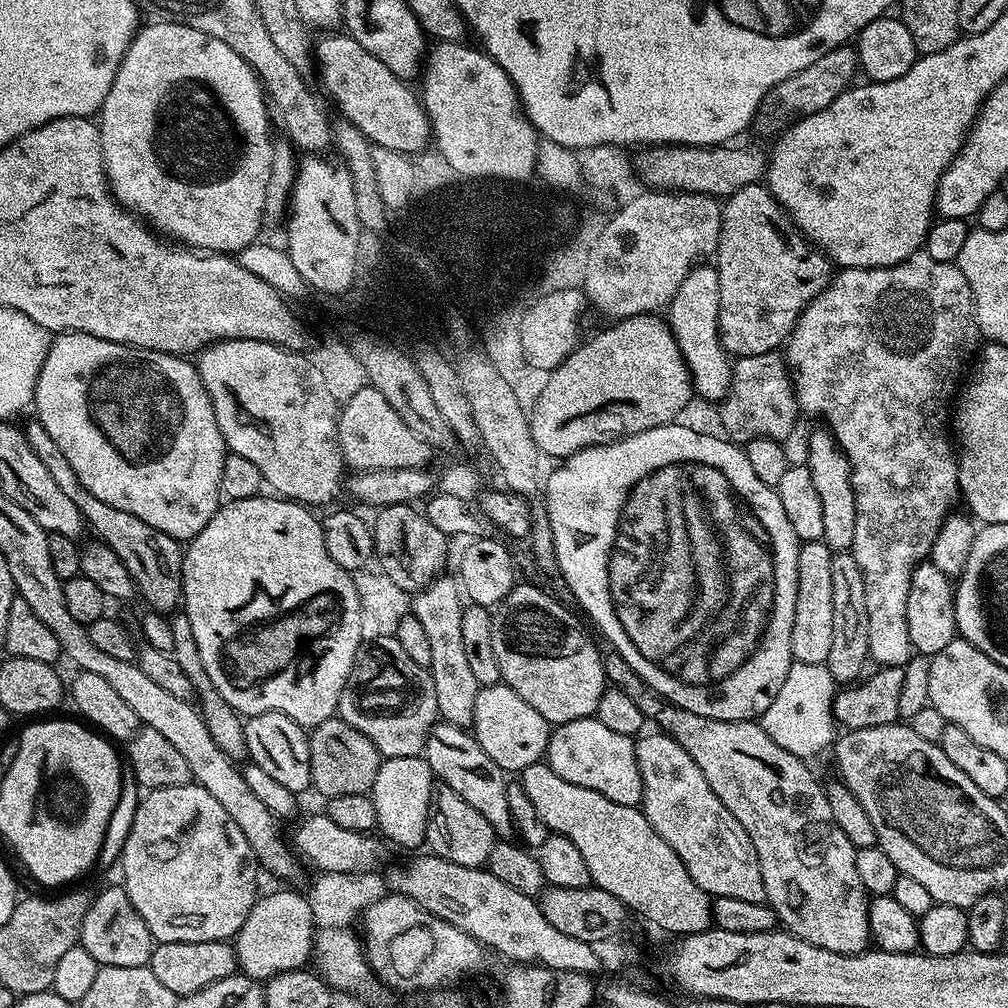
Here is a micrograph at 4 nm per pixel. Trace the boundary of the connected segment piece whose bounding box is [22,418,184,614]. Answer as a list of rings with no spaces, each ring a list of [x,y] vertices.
[[[35,418],[29,419],[28,425],[23,425],[24,437],[30,442],[34,454],[46,466],[46,471],[54,477],[54,482],[66,493],[66,498],[78,506],[78,510],[84,516],[85,521],[97,532],[99,539],[111,552],[118,554],[122,566],[130,572],[130,578],[136,583],[136,591],[139,599],[148,603],[151,611],[161,614],[172,614],[181,607],[184,594],[184,554],[181,541],[172,536],[162,534],[162,530],[154,530],[154,526],[146,526],[142,518],[134,518],[134,514],[126,514],[126,510],[114,510],[114,506],[106,506],[70,470],[66,462],[66,454],[58,450],[58,442],[46,434],[46,426]]]

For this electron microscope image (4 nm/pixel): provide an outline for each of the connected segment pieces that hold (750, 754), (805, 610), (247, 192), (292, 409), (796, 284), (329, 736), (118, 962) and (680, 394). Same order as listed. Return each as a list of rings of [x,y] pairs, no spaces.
[[[609,651],[604,656],[604,675],[611,685],[630,695],[634,704],[642,710],[645,719],[656,720],[655,725],[672,736],[690,754],[702,770],[711,790],[746,830],[758,856],[766,902],[775,913],[777,921],[792,935],[811,945],[821,946],[824,950],[854,954],[865,951],[871,943],[868,916],[870,900],[855,865],[856,848],[842,832],[842,828],[834,822],[823,785],[819,784],[813,772],[805,765],[807,763],[778,746],[757,721],[708,718],[669,704],[653,692],[614,651]]]
[[[823,542],[801,543],[798,554],[798,592],[794,624],[790,630],[790,650],[795,662],[825,663],[830,654],[830,634],[834,624],[834,588],[830,582],[833,551]]]
[[[166,22],[170,24],[148,24],[137,31],[135,38],[132,40],[128,53],[122,58],[122,62],[118,66],[118,74],[114,74],[114,82],[110,86],[110,94],[106,94],[104,105],[101,106],[98,113],[98,127],[100,130],[100,141],[102,142],[102,158],[104,159],[104,173],[108,175],[108,187],[112,189],[112,195],[115,196],[118,203],[123,204],[125,209],[135,212],[137,216],[143,218],[157,233],[163,234],[165,237],[171,238],[173,241],[179,242],[181,245],[187,246],[193,250],[203,250],[205,252],[222,252],[225,254],[235,254],[240,252],[248,244],[251,244],[260,235],[260,223],[266,220],[264,214],[264,203],[266,202],[266,186],[270,180],[270,162],[272,161],[273,145],[268,144],[268,108],[270,112],[270,104],[266,99],[266,93],[262,87],[261,81],[258,79],[256,72],[249,66],[241,56],[234,50],[230,50],[230,46],[226,46],[226,42],[222,42],[218,38],[214,38],[210,34],[206,34],[202,30],[198,30],[188,22]]]
[[[222,340],[203,349],[195,366],[200,372],[204,389],[208,391],[218,430],[222,430],[225,449],[254,462],[262,473],[265,485],[277,497],[313,506],[328,504],[342,492],[342,460],[334,454],[338,400],[331,396],[330,390],[326,390],[321,371],[307,355],[257,340]]]
[[[761,183],[742,186],[733,196],[723,201],[720,209],[720,235],[716,238],[714,267],[718,276],[720,309],[716,315],[718,339],[729,357],[767,356],[785,343],[796,326],[796,319],[804,305],[814,299],[831,281],[834,265],[819,248],[803,239],[783,240],[776,229],[782,209],[775,196],[768,193]]]
[[[333,718],[311,729],[308,745],[312,788],[320,791],[324,798],[371,793],[382,757],[374,742],[366,738],[366,734],[354,730],[354,726],[350,726],[345,720]]]
[[[123,886],[104,888],[92,896],[92,904],[86,910],[86,918],[82,918],[79,944],[101,966],[138,966],[145,967],[152,956],[154,941],[146,922],[142,922],[142,914],[134,910],[134,902],[126,894]]]
[[[656,314],[617,319],[597,336],[583,341],[557,368],[552,369],[542,394],[528,416],[530,434],[545,457],[563,458],[578,450],[605,443],[608,438],[623,438],[673,423],[676,416],[694,400],[692,375],[678,350],[667,319]]]

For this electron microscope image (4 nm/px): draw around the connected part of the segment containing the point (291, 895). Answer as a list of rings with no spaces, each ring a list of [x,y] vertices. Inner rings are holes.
[[[272,892],[269,896],[261,895],[246,922],[237,930],[234,937],[236,962],[239,971],[257,982],[266,982],[278,972],[295,972],[303,969],[310,960],[310,945],[314,940],[314,921],[307,895],[301,892]]]

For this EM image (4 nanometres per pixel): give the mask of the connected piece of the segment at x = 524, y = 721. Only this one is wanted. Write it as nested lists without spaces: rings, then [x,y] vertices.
[[[503,682],[481,687],[474,702],[471,731],[482,746],[482,750],[486,750],[486,754],[490,754],[490,758],[494,758],[496,765],[508,774],[519,774],[526,766],[541,763],[548,750],[548,737],[550,735],[548,720],[542,718],[542,714],[538,714],[538,710],[534,710],[534,706],[522,702],[522,698],[518,698],[518,694],[514,694],[514,690],[510,690]]]

